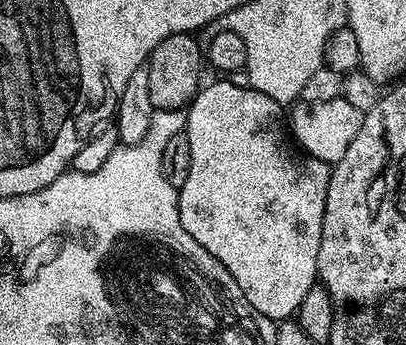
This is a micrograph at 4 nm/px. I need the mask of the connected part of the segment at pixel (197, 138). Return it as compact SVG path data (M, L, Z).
M233 79L217 80L221 81L213 81L210 85L208 82L204 87L198 89L196 97L187 106L189 118L183 125L183 132L189 137L191 171L187 171L187 183L180 185L177 194L179 219L183 223L187 235L191 235L191 239L195 239L195 243L199 243L205 248L223 266L226 273L232 275L235 283L239 283L239 287L245 296L244 304L250 305L257 317L268 317L270 321L280 323L296 314L297 308L303 303L303 295L307 295L307 291L311 291L311 287L318 280L317 260L321 246L323 211L327 203L327 187L329 186L331 165L330 162L320 161L308 155L293 157L292 151L289 150L289 141L291 145L290 134L287 132L286 126L285 129L281 126L283 107L275 99L263 95L256 87L250 87L248 84L236 85L233 82L236 80Z

